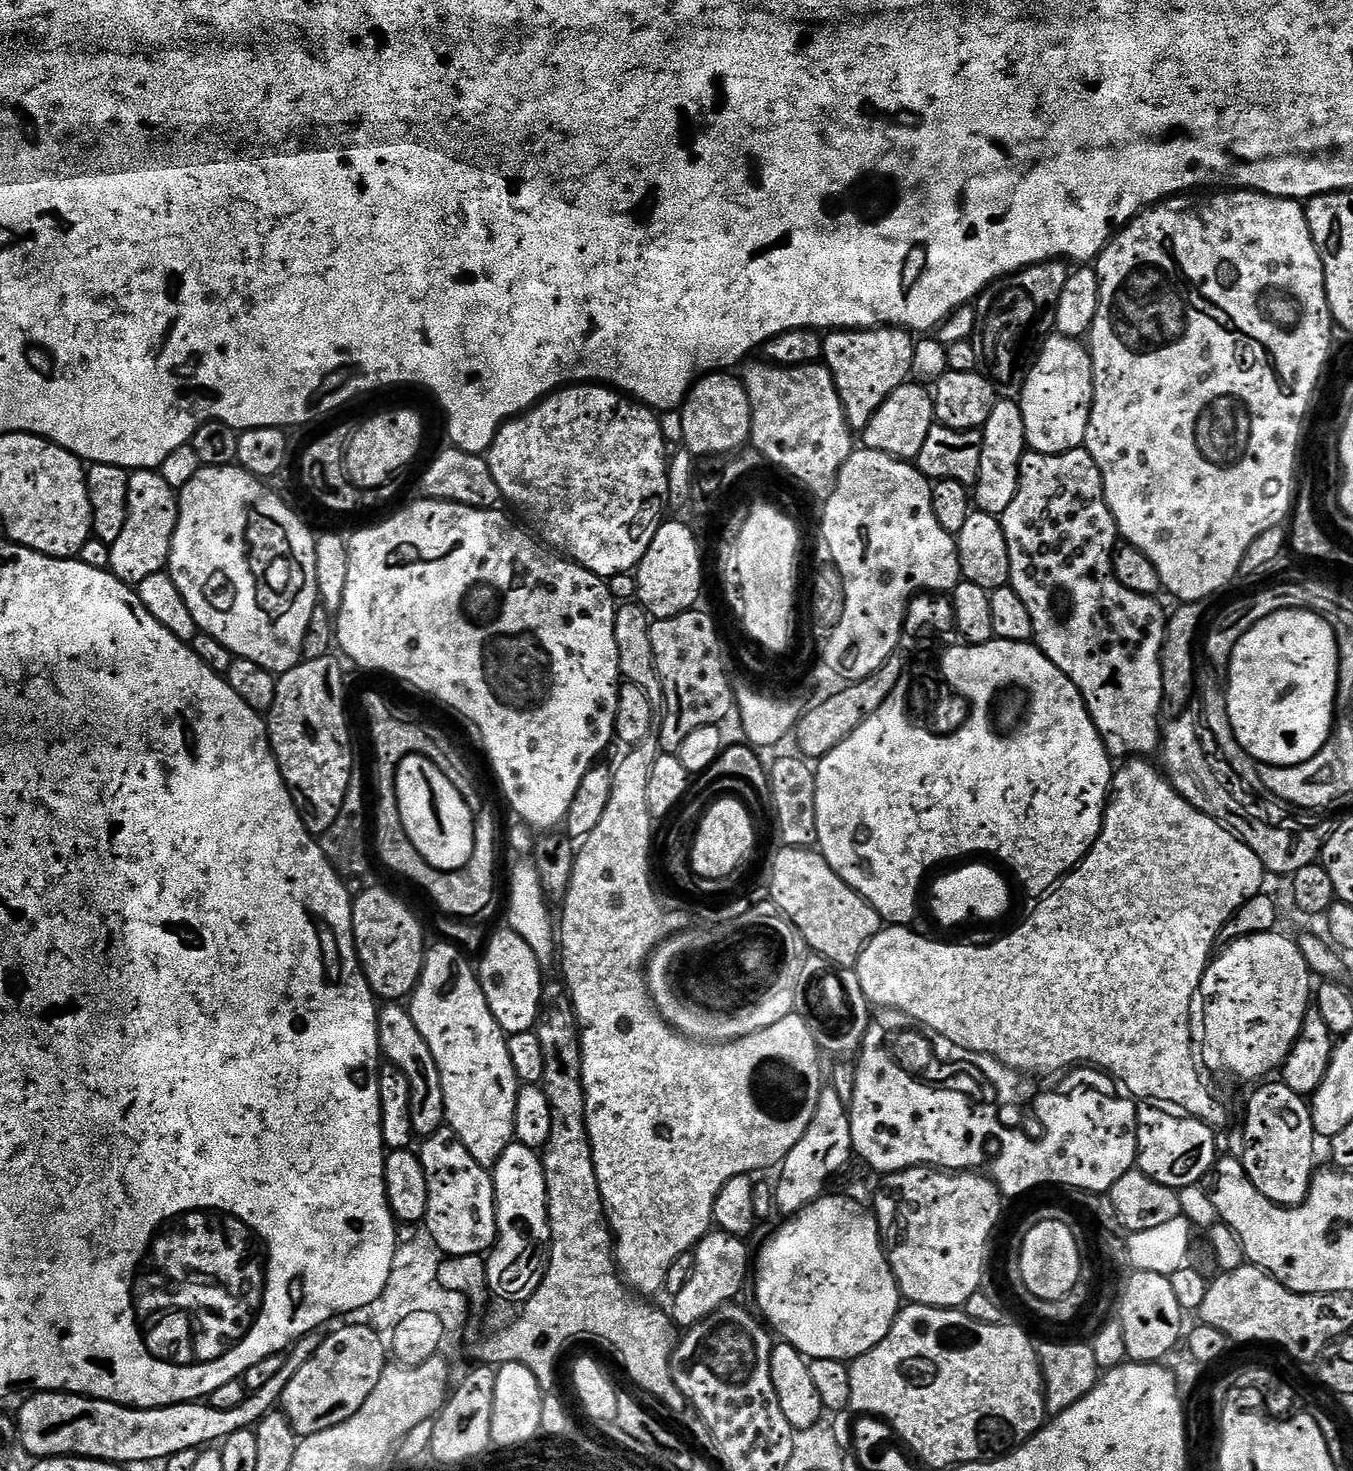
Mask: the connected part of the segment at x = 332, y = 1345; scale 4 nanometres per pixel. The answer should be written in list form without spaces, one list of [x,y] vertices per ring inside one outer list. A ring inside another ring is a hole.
[[[365,1324],[328,1332],[321,1339],[316,1353],[308,1357],[306,1366],[302,1366],[294,1378],[290,1378],[280,1395],[279,1407],[297,1437],[330,1430],[330,1426],[338,1426],[338,1422],[346,1422],[346,1418],[358,1414],[358,1410],[362,1410],[362,1402],[366,1402],[374,1386],[378,1386],[378,1378],[382,1378],[382,1370],[389,1360],[386,1341]]]

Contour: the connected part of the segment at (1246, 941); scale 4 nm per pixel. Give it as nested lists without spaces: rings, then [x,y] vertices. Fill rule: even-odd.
[[[1280,930],[1259,932],[1223,945],[1209,959],[1208,969],[1200,980],[1198,1000],[1204,1003],[1203,1067],[1212,1072],[1225,1072],[1236,1080],[1260,1082],[1283,1065],[1299,1036],[1304,1015],[1314,1000],[1314,977],[1295,939],[1283,936]]]

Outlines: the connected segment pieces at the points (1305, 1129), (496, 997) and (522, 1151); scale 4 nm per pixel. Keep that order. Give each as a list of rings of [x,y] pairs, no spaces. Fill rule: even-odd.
[[[1264,1082],[1259,1085],[1260,1088],[1252,1097],[1248,1100],[1248,1113],[1244,1116],[1244,1156],[1242,1155],[1242,1163],[1246,1174],[1250,1178],[1250,1182],[1254,1182],[1254,1186],[1262,1195],[1266,1198],[1270,1198],[1275,1204],[1282,1204],[1285,1206],[1291,1206],[1294,1204],[1303,1203],[1305,1197],[1308,1194],[1308,1185],[1312,1182],[1314,1175],[1314,1167],[1312,1168],[1312,1151],[1316,1148],[1318,1143],[1318,1137],[1314,1129],[1312,1129],[1312,1112],[1310,1104],[1305,1097],[1294,1094],[1294,1090],[1290,1090],[1290,1086],[1286,1086],[1283,1082],[1275,1082],[1276,1084],[1268,1084],[1272,1082]]]
[[[501,926],[497,932],[493,931],[489,935],[479,960],[478,975],[482,994],[486,994],[490,1014],[494,1014],[500,1029],[508,1036],[533,1031],[540,1017],[540,1003],[546,983],[538,958],[534,958],[534,950],[530,950],[526,941],[518,938],[513,928]]]
[[[518,1143],[509,1144],[496,1163],[494,1169],[496,1185],[496,1243],[487,1253],[488,1286],[491,1295],[501,1296],[504,1300],[523,1302],[531,1298],[534,1290],[542,1282],[548,1269],[549,1245],[552,1242],[548,1225],[548,1195],[546,1194],[546,1178],[541,1157],[535,1151]]]

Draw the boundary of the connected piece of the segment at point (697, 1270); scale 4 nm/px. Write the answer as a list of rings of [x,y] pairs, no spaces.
[[[719,1230],[709,1231],[696,1243],[691,1253],[692,1273],[688,1281],[676,1292],[676,1301],[670,1307],[670,1315],[677,1329],[687,1330],[702,1322],[719,1308],[733,1303],[736,1295],[744,1288],[744,1283],[750,1280],[750,1256],[748,1248],[739,1236],[731,1236]]]

